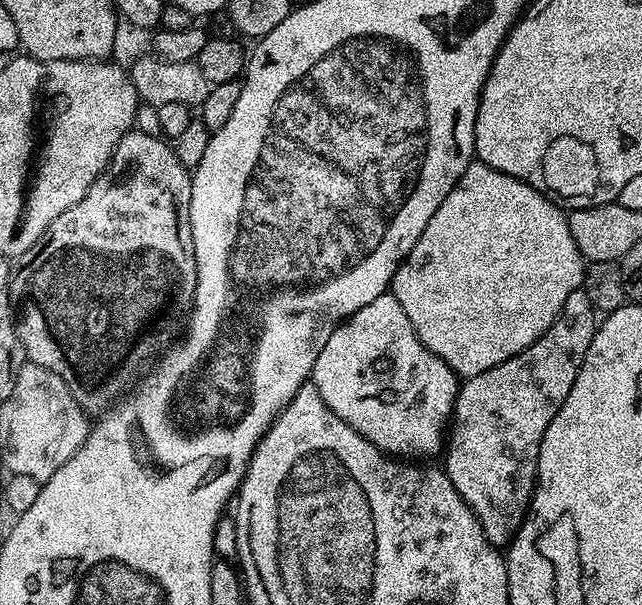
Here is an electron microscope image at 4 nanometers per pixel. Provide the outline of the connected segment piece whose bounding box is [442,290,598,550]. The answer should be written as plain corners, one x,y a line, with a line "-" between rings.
581,290
570,294
570,298
566,298
558,318
550,326
550,330
546,330
546,334
542,334
533,344
526,346
526,350
514,354
514,358
506,358
506,362
496,364
490,370
482,370
482,374
467,377
459,385
456,394
456,405
452,407
450,427
446,433
446,447
442,452
442,467
450,478
450,482
454,482
454,490
458,490
458,494
466,502
466,506
470,506
470,510
478,518
488,543
493,544
498,550
507,549
508,545
512,543
517,530
520,529
520,523
524,520
524,514
528,510
528,505
532,502
532,489
536,487
538,454
542,446
542,438
546,434
546,426
550,426
550,422
554,422
554,414
558,414
562,402
566,402
566,394
570,394
570,386
574,386
574,378
578,378
578,370
586,358
586,350
590,350
590,342
594,342
594,334
597,327
598,313
593,308
590,298
586,293

